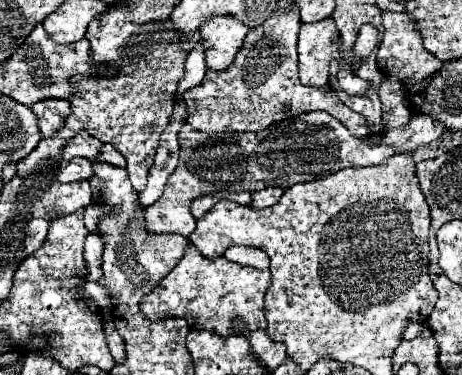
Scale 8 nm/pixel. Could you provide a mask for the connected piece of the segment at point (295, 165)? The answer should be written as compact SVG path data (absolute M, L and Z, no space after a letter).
M312 112L312 114L298 114L294 118L276 122L274 126L268 126L262 132L242 132L242 134L202 134L198 130L192 130L188 122L182 124L180 132L178 132L178 142L180 142L180 162L176 166L176 170L170 174L164 194L160 196L160 200L156 200L154 204L150 204L146 208L146 228L150 232L158 232L158 234L182 234L188 236L194 226L196 226L196 218L190 214L190 206L196 198L206 196L206 194L214 194L214 192L258 192L266 186L282 186L282 188L290 188L298 182L310 182L310 180L320 180L326 178L328 174L334 174L346 166L374 166L374 164L382 164L386 162L386 158L390 158L392 154L406 154L410 150L416 150L422 144L428 144L432 140L438 140L444 134L446 126L442 126L442 122L436 122L434 118L430 118L428 114L420 114L414 112L408 120L406 126L402 128L392 128L392 130L384 130L378 138L376 144L372 144L372 136L366 138L354 138L350 134L350 130L346 130L346 126L342 126L342 122L338 122L334 116L328 116L326 112Z

